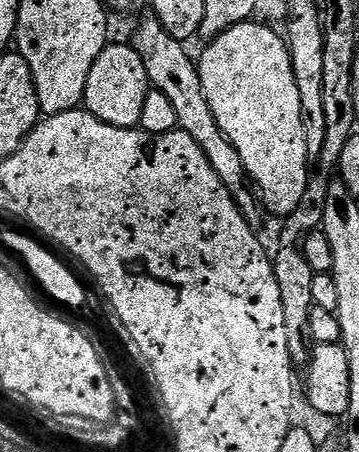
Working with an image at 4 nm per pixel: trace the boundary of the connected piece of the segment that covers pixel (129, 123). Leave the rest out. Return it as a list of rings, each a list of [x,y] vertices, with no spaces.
[[[109,45],[98,57],[98,61],[94,61],[94,69],[90,69],[83,106],[106,125],[136,129],[139,128],[142,104],[145,103],[149,90],[148,67],[135,46]]]

